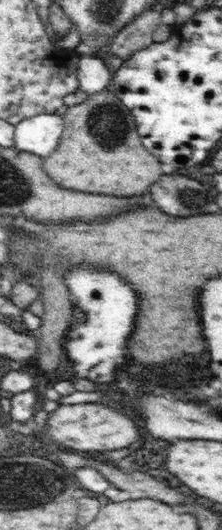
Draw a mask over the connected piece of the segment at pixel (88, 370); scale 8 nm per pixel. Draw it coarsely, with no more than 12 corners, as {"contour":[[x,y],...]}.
{"contour":[[114,272],[66,284],[86,324],[68,333],[78,378],[116,382],[138,302]]}

